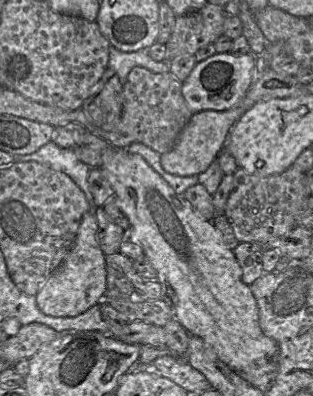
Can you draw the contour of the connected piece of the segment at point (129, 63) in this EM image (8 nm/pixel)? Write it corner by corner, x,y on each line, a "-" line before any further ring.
110,45
108,68
115,71
122,85
126,83
128,74
136,66
144,67
154,73
169,72
169,63
153,60
148,50
123,52

